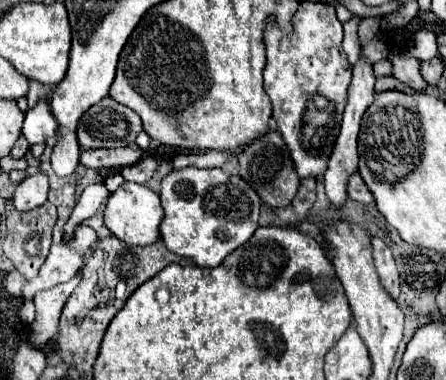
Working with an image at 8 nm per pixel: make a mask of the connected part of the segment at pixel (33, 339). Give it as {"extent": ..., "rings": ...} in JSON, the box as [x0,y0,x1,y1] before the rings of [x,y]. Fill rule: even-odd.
{"extent":[29,273,81,347],"rings":[[[81,273],[67,283],[55,285],[53,289],[43,290],[35,295],[33,298],[36,308],[35,321],[31,323],[31,337],[29,337],[29,343],[33,347],[47,345],[57,337],[61,309],[71,297],[71,293],[75,291],[79,281],[81,281]]]}

